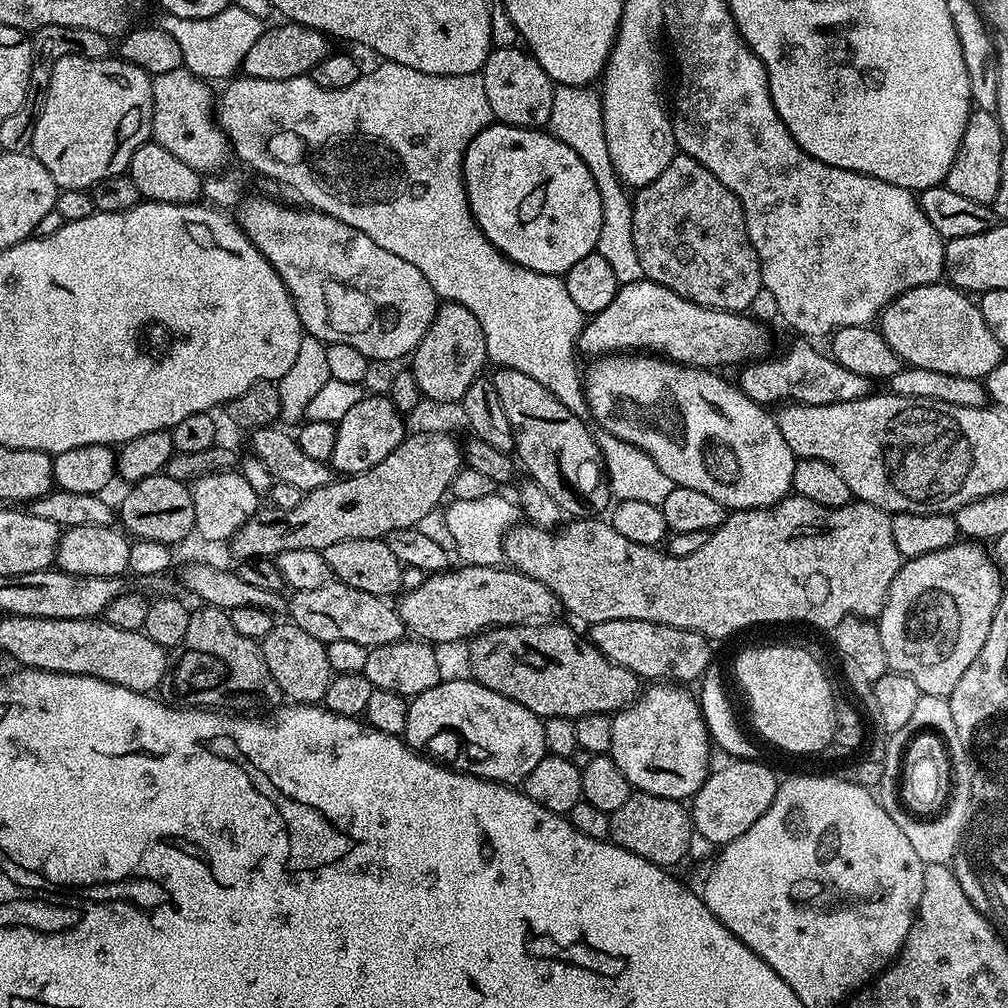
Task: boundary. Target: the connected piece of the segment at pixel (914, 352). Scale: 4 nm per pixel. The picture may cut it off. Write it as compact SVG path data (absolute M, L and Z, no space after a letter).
M944 282L903 292L881 312L878 330L905 365L942 374L982 380L1006 356L1006 350L990 334L979 305L969 295Z

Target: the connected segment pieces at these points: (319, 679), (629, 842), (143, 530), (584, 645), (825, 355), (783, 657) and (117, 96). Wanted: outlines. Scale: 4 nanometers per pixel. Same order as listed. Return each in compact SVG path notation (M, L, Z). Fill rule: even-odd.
M291 622L277 623L270 630L270 634L266 634L260 644L260 652L274 682L278 682L281 697L288 699L289 696L292 704L319 705L323 701L334 675L330 670L324 646L321 640L310 638L306 630Z
M636 792L626 803L610 814L610 840L619 848L646 858L646 862L671 869L688 856L688 847L694 833L689 809L679 800L658 798L654 794Z
M161 474L142 478L142 482L131 485L127 491L120 504L120 512L118 508L118 520L129 537L176 546L179 540L193 535L196 527L194 500L191 487L185 481Z
M537 622L516 624L512 627L491 627L480 633L467 645L468 660L472 663L471 679L526 706L526 710L544 720L566 718L575 721L579 716L590 714L615 714L633 704L642 691L641 677L610 662L596 649L591 640L581 633L580 637L574 629L558 623Z
M800 342L804 344L792 344L785 350L781 356L775 354L769 355L763 360L748 362L739 369L740 380L738 387L746 393L756 404L765 406L783 406L789 402L793 404L809 404L810 406L830 406L838 402L854 402L860 400L863 396L873 395L873 381L868 380L865 376L854 374L852 370L846 370L844 366L832 359L827 351L819 352L816 348L811 348L811 343Z
M772 644L769 648L748 648L736 660L736 680L748 699L752 711L752 724L773 744L784 752L820 752L833 743L834 718L837 697L832 696L832 684L824 668L804 648L791 648L788 644Z
M63 56L52 64L44 105L38 108L31 155L46 166L57 189L90 190L106 178L127 173L130 158L152 135L152 81L148 73L119 58L95 60L85 56Z

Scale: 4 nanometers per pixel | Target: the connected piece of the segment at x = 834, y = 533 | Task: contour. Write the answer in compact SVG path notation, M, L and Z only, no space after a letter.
M789 494L771 508L732 510L719 528L708 533L706 546L686 558L630 542L600 518L572 518L567 522L559 531L521 523L504 538L504 560L517 572L546 586L557 596L561 609L577 616L584 626L615 620L654 622L697 632L712 642L751 624L805 620L816 628L831 630L847 616L875 621L886 606L890 582L894 582L902 563L891 530L892 516L863 502L827 508L810 502L810 498Z

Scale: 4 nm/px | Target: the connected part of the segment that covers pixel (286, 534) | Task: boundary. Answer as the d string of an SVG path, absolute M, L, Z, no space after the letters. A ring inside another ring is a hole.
M416 432L405 436L404 441L372 469L356 475L333 479L325 488L307 493L294 510L271 506L261 507L232 536L230 547L237 561L275 558L286 550L321 551L334 542L347 540L379 540L403 528L423 525L423 520L441 507L440 499L449 495L452 480L462 467L462 444L444 432Z

